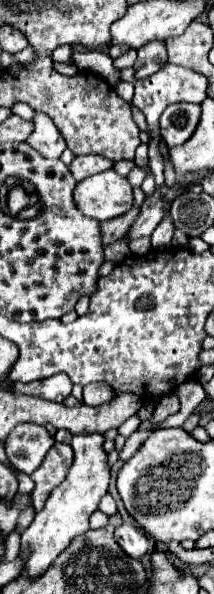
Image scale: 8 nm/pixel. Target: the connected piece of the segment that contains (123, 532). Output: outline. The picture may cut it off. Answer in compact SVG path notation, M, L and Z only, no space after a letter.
M123 524L115 530L115 540L117 544L123 548L125 554L129 554L135 560L141 560L147 550L149 550L149 542L147 536L143 534L141 528L133 526L133 524Z

